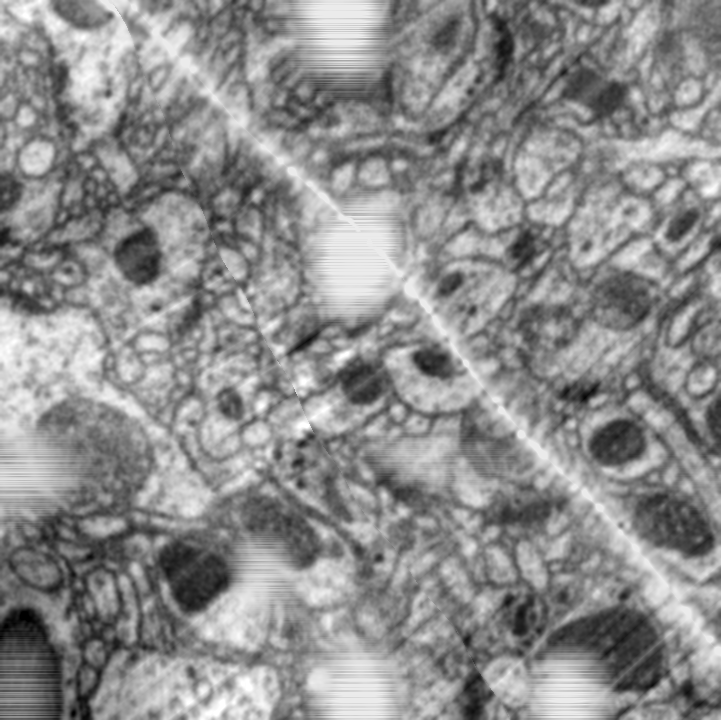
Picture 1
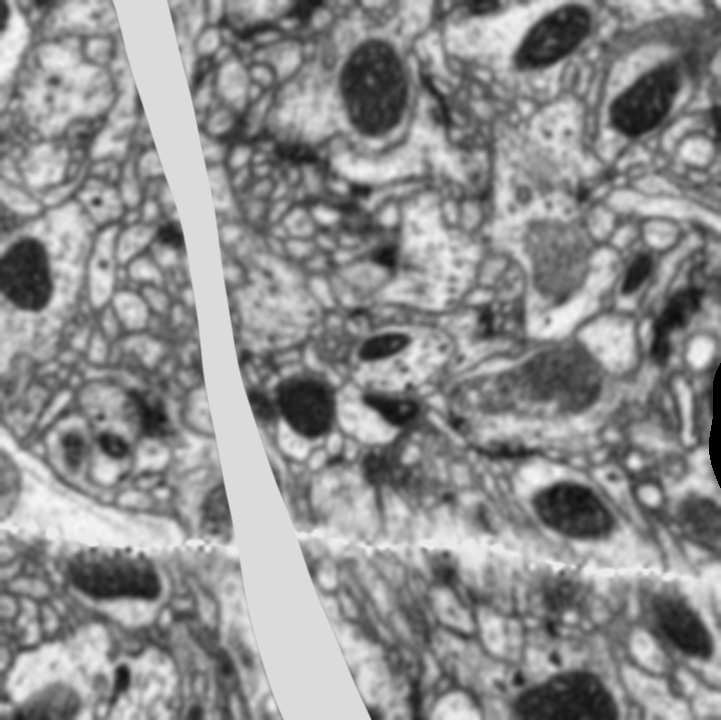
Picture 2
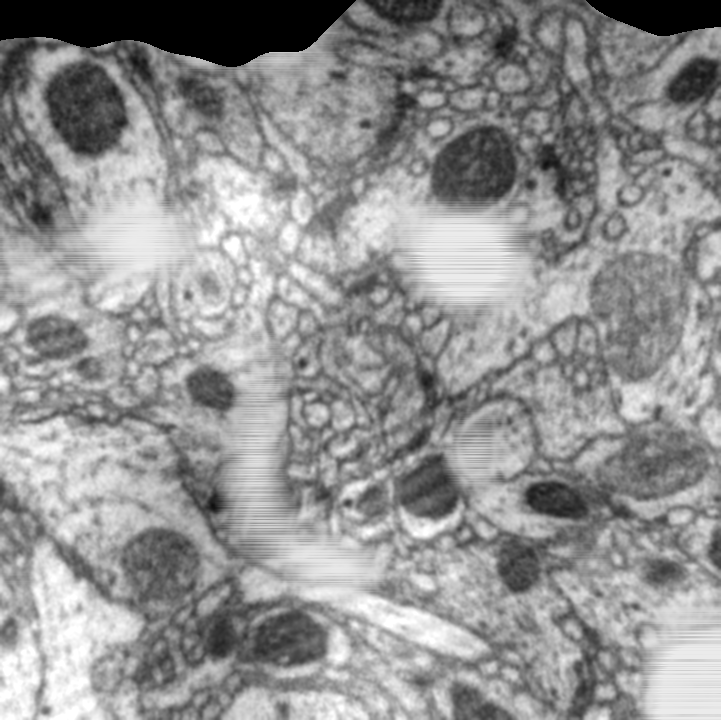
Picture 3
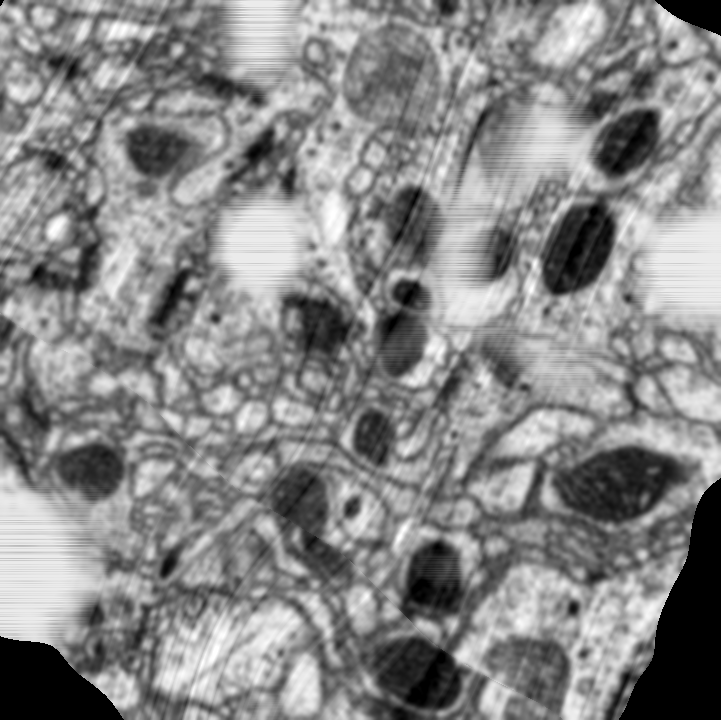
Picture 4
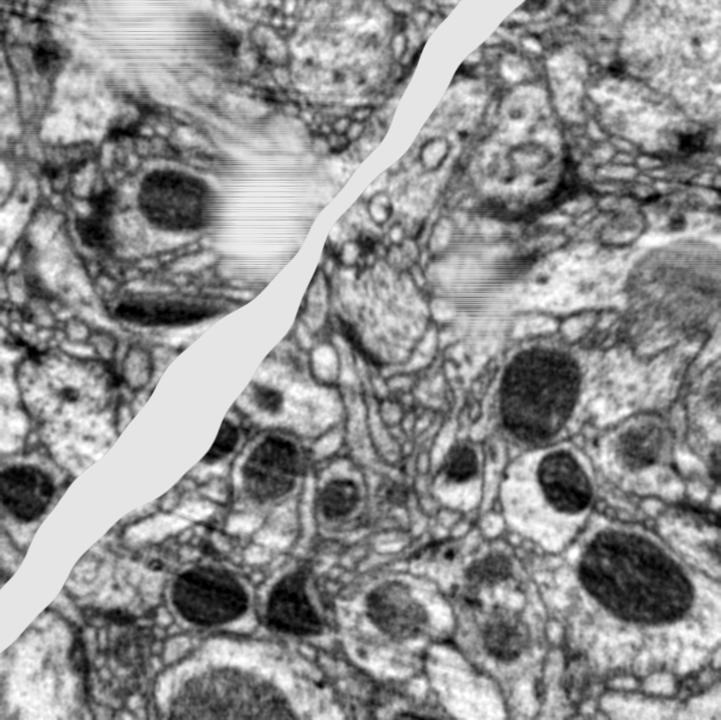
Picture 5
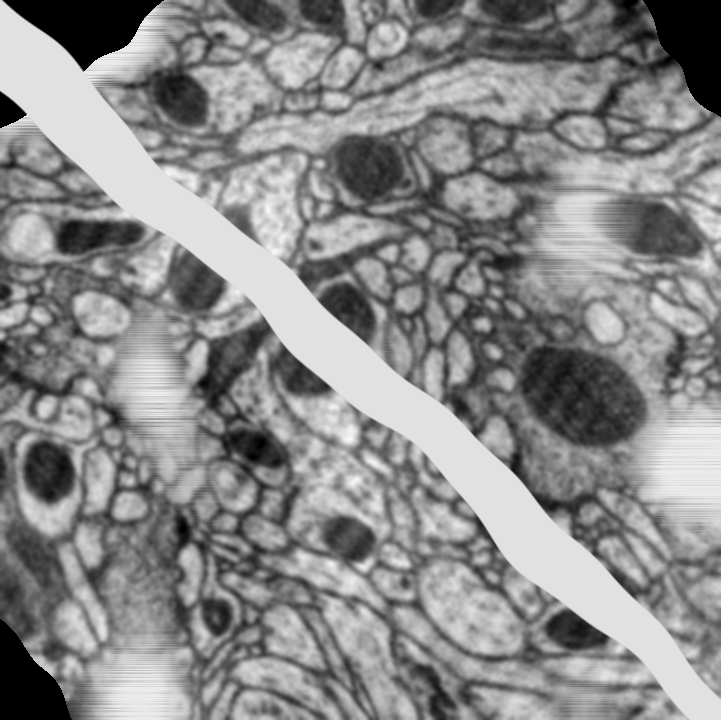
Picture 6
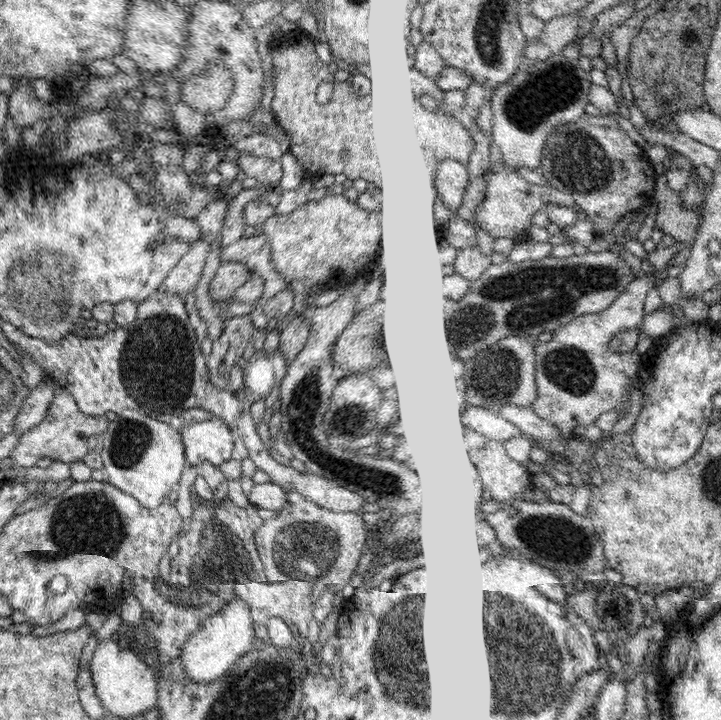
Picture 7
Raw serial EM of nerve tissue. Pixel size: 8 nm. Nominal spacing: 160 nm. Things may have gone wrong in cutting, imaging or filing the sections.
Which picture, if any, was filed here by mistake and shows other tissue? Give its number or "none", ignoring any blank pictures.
6

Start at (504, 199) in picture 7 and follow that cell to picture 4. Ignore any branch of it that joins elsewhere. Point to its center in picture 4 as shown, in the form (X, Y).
(150, 473)

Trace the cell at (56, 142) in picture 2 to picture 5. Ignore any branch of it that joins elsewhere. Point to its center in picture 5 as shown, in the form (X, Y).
(177, 202)

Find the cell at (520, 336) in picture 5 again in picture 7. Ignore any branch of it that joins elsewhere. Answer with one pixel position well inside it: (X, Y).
(184, 276)

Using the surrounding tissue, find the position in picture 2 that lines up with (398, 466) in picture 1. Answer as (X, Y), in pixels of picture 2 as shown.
(333, 497)

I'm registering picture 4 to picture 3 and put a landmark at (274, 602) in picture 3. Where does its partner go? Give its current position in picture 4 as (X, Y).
(385, 575)

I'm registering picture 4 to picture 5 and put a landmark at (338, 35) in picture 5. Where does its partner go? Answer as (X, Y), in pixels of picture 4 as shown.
(5, 199)

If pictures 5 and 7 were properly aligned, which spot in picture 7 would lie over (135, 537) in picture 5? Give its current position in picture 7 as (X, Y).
(649, 490)

